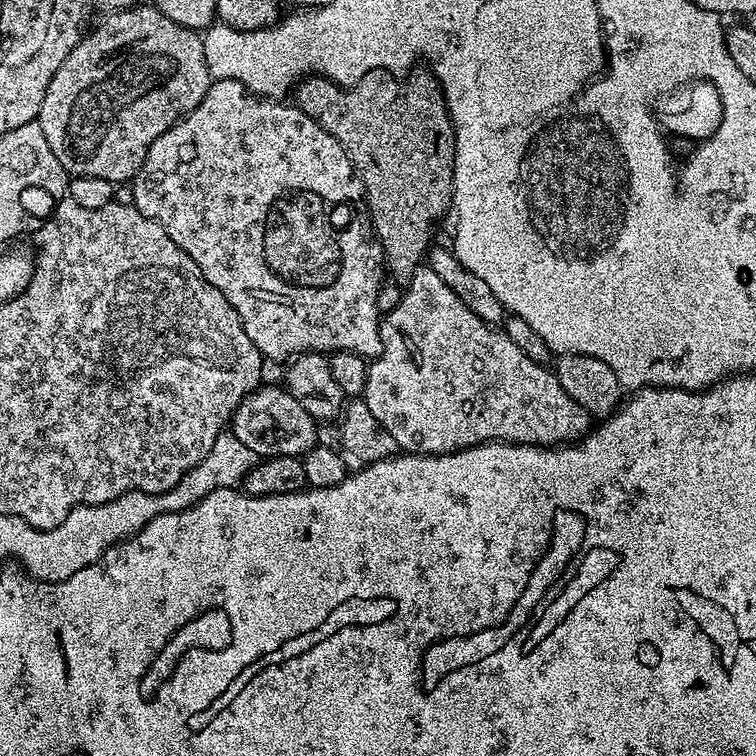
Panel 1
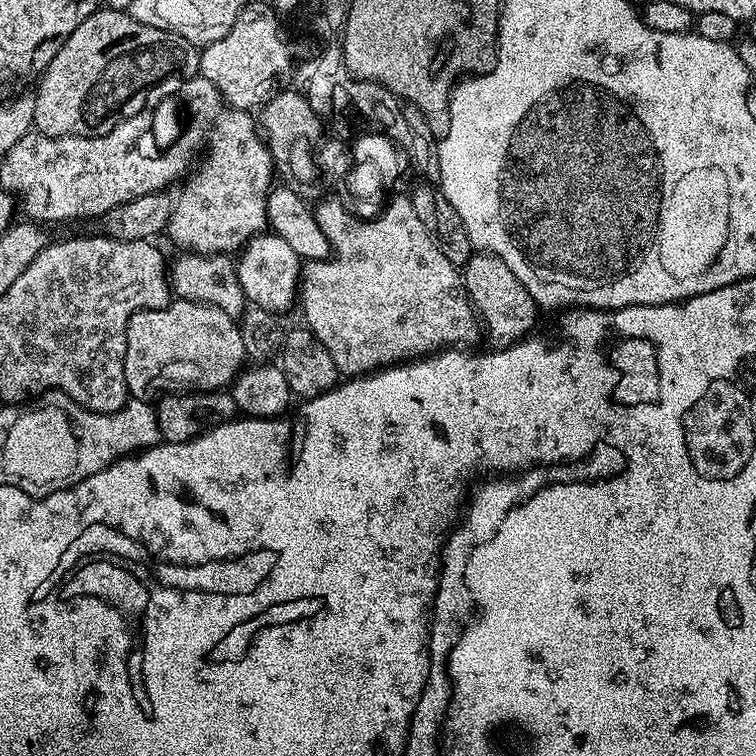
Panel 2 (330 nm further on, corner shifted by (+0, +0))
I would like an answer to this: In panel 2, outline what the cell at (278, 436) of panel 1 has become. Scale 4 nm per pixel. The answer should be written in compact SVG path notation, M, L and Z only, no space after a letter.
M173 299L165 308L145 308L128 319L126 326L126 386L133 397L140 398L143 392L152 392L155 388L168 390L173 384L176 390L195 390L197 393L215 392L227 389L238 373L245 367L246 349L240 333L240 325L226 310L203 300Z

